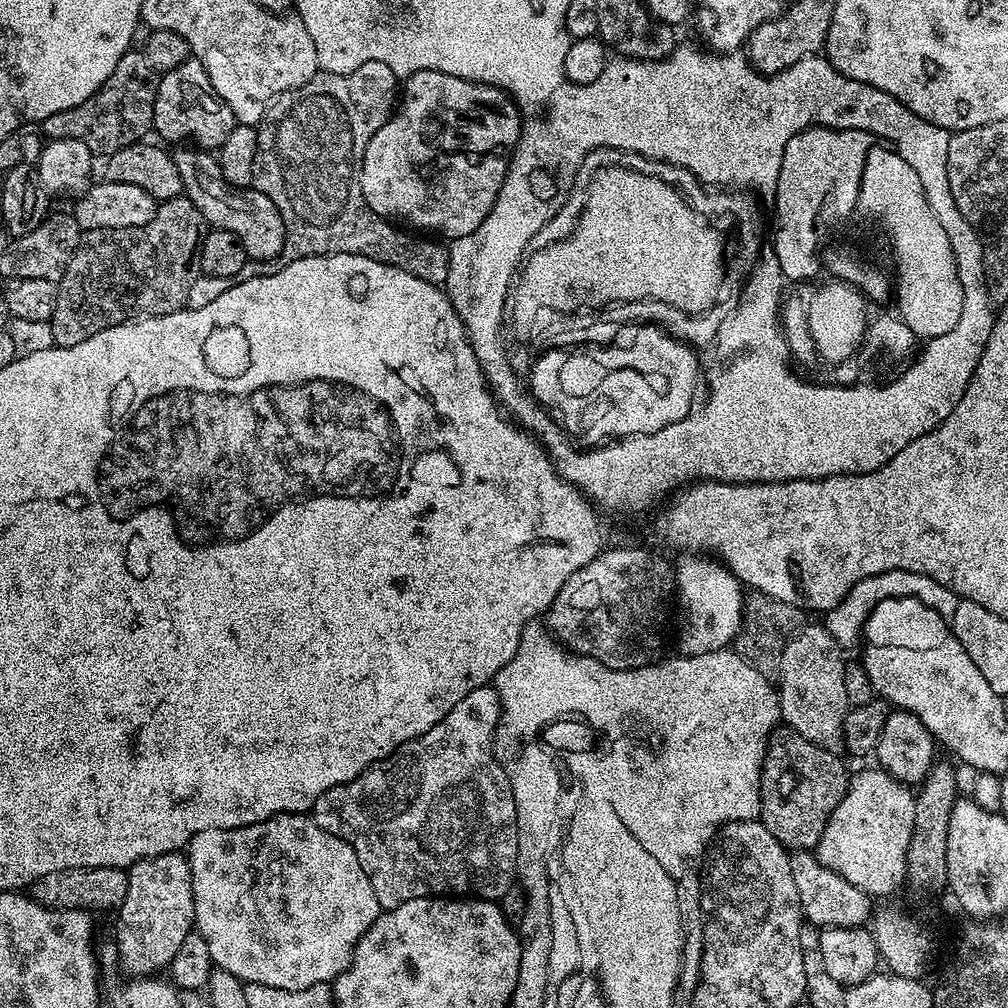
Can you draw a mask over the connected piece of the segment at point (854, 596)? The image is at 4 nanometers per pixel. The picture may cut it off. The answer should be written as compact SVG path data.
M890 570L882 574L874 574L862 578L848 593L826 614L826 627L830 635L842 646L852 644L856 639L861 639L864 631L864 624L867 622L868 615L883 599L894 598L916 598L920 599L936 610L945 620L951 621L954 610L958 603L958 597L955 592L951 592L946 586L942 586L934 578L926 574L914 574L906 570Z

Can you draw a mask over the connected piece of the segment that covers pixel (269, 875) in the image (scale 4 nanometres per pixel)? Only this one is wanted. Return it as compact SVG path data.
M284 812L281 816L259 820L241 828L202 830L190 838L186 855L190 862L194 890L195 931L206 938L213 965L234 974L234 978L244 981L245 985L274 986L278 990L306 990L319 984L331 985L333 980L337 980L352 965L357 942L366 934L366 930L370 930L382 911L378 898L374 898L374 886L370 886L370 878L366 878L366 870L362 870L362 862L358 862L358 854L345 840L322 830L311 815L302 812Z

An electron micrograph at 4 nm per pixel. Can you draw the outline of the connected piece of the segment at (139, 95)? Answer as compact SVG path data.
M129 50L118 66L114 66L114 74L110 74L100 89L86 98L86 102L58 114L50 114L50 118L43 120L45 137L48 140L74 138L78 142L86 142L88 149L101 158L110 157L131 144L139 144L147 137L144 136L147 132L153 131L157 83L158 74L150 62L146 62L143 51Z

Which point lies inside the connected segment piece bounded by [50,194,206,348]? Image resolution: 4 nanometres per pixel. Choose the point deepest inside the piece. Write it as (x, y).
(116, 275)

